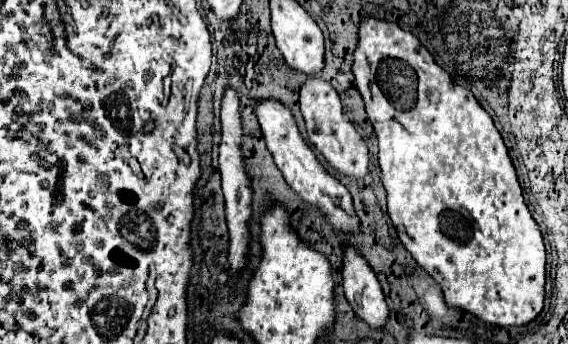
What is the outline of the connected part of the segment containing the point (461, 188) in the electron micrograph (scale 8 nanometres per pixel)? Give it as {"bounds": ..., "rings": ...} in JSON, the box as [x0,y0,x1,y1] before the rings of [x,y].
{"bounds":[352,16,546,326],"rings":[[[366,16],[358,24],[358,48],[352,74],[378,136],[378,162],[388,194],[388,214],[400,242],[442,288],[448,306],[462,308],[488,324],[522,326],[544,306],[546,252],[540,228],[532,218],[508,148],[490,114],[470,90],[458,86],[440,68],[420,40],[396,22]]]}

